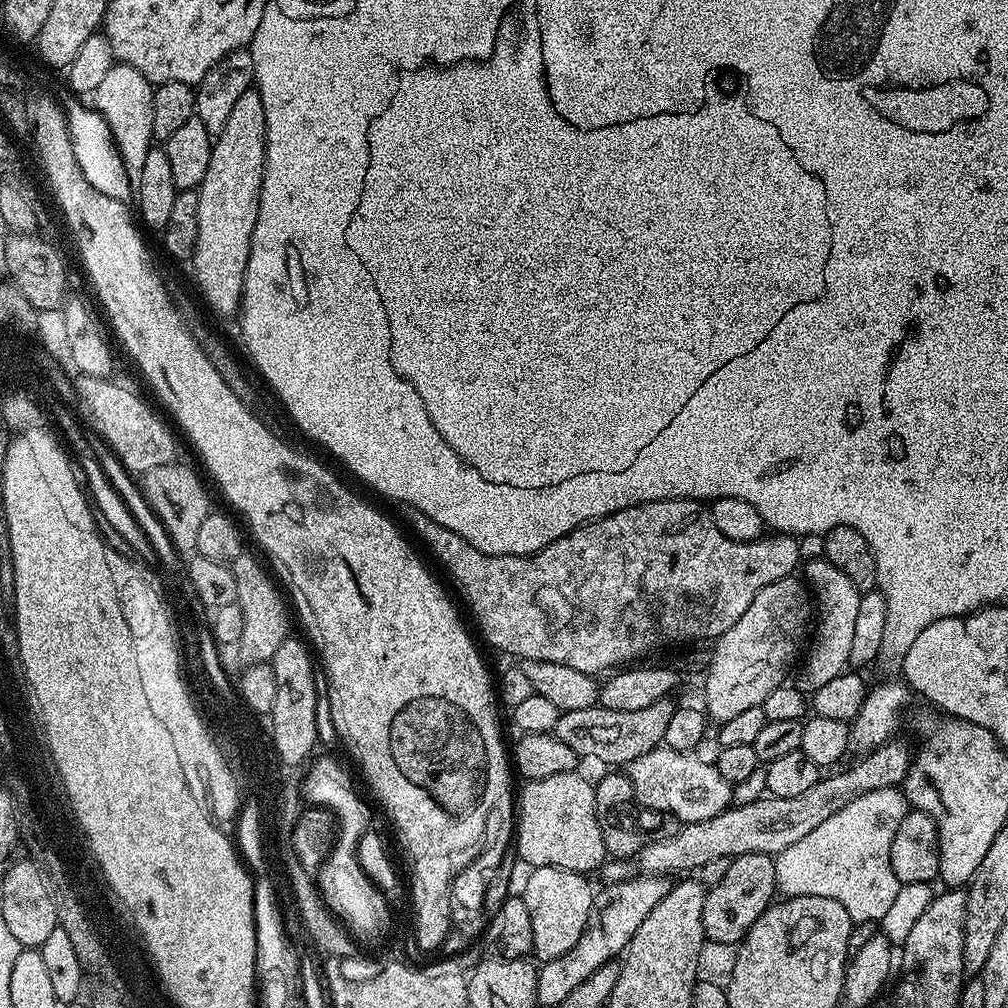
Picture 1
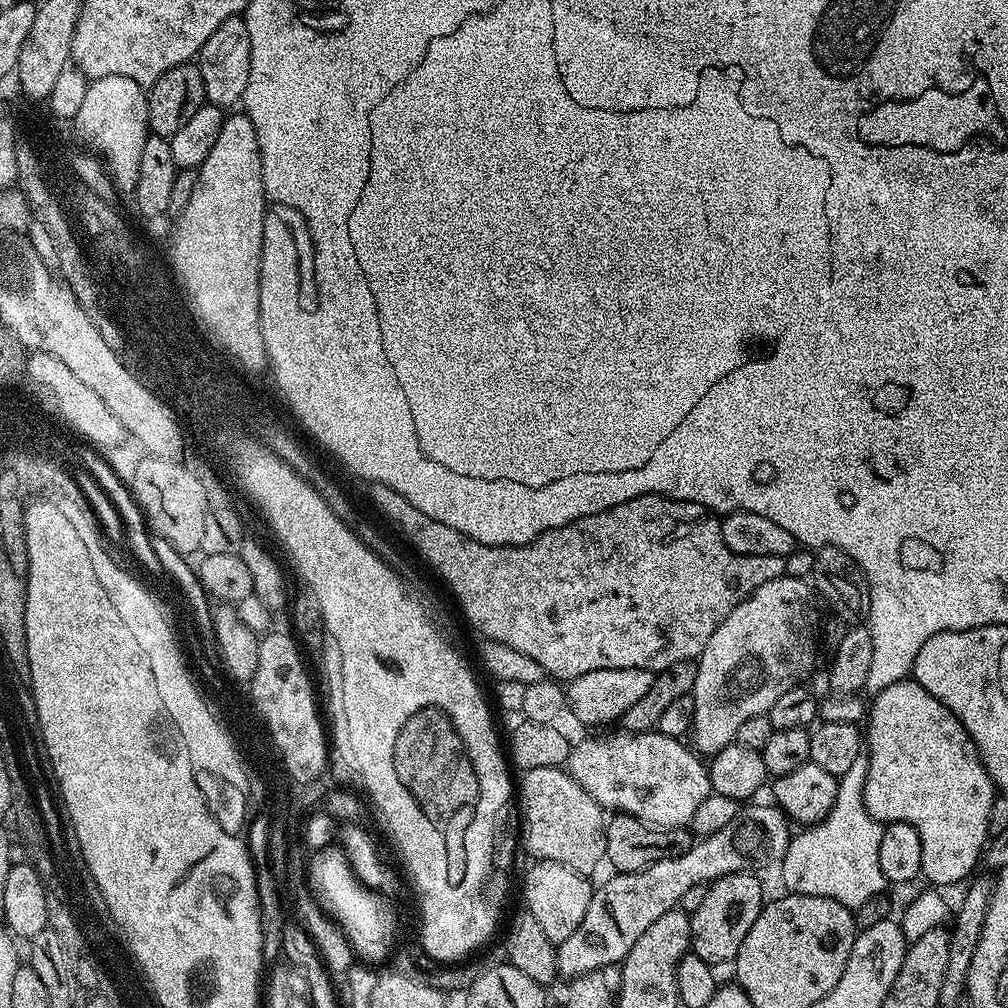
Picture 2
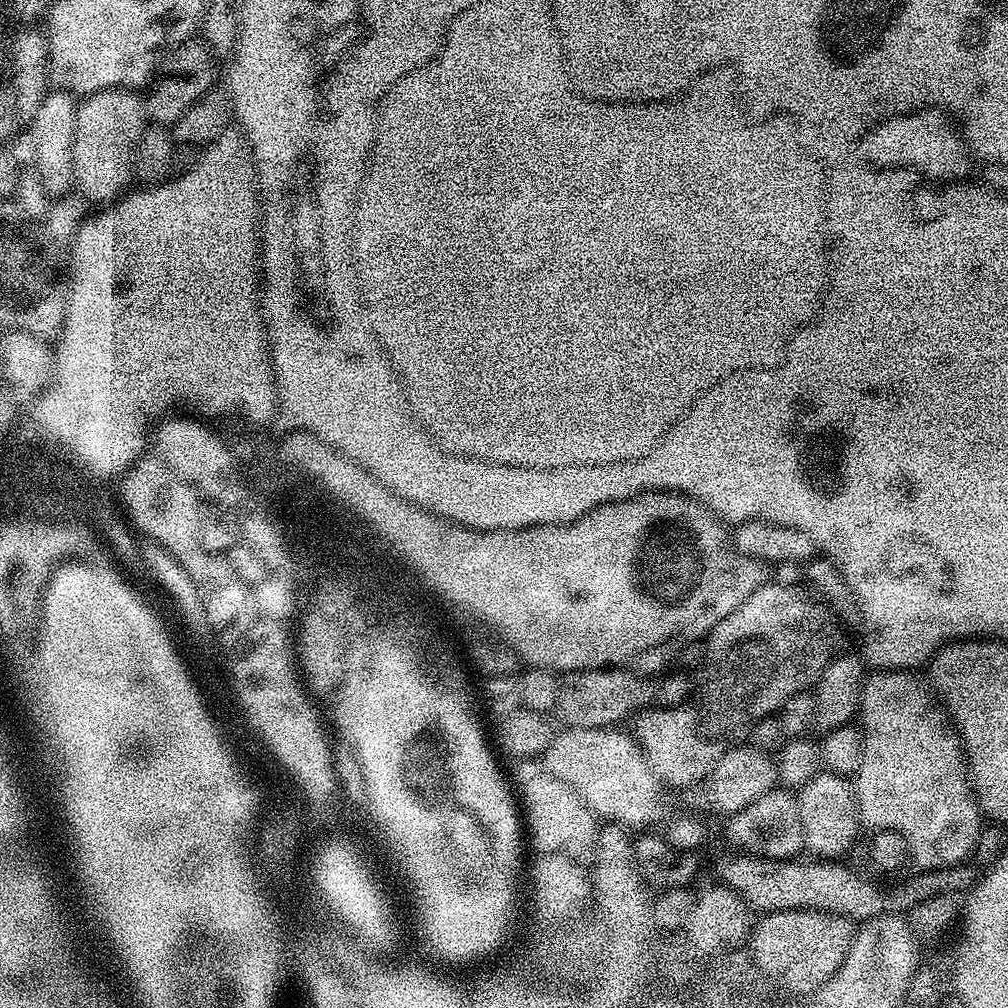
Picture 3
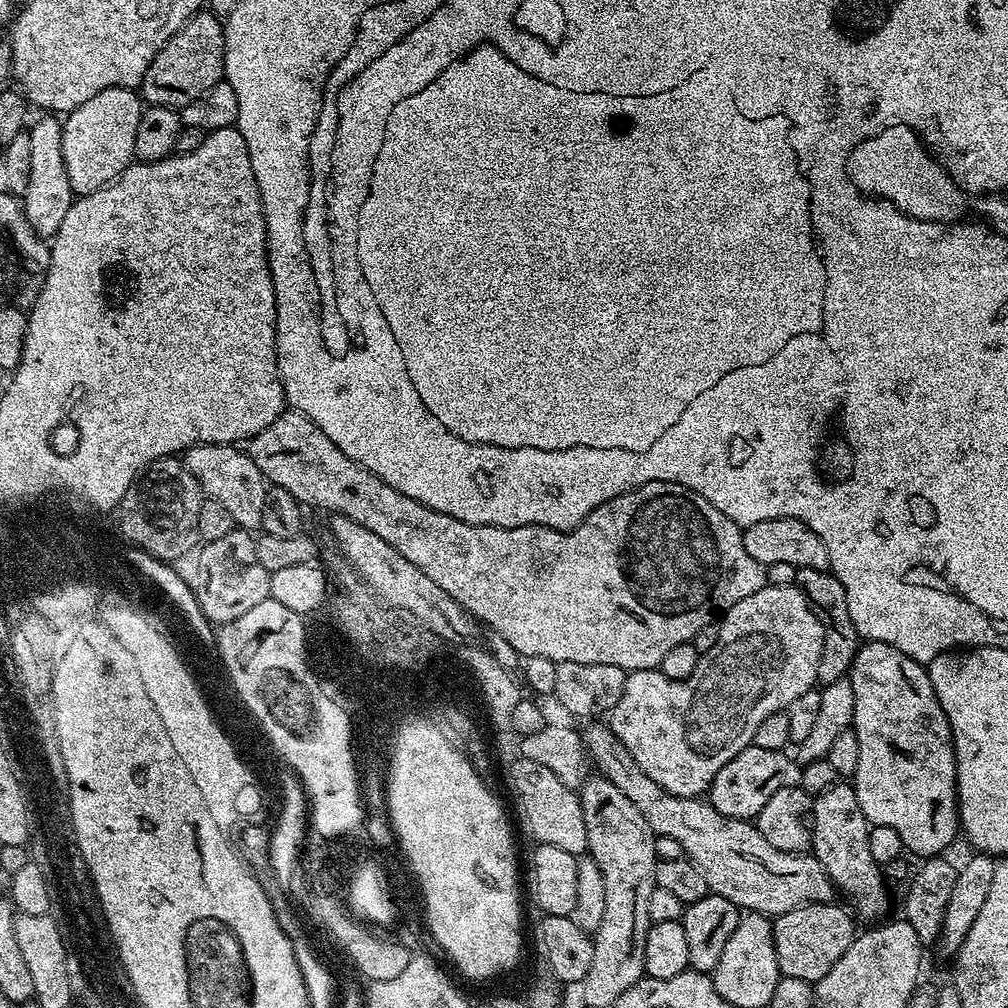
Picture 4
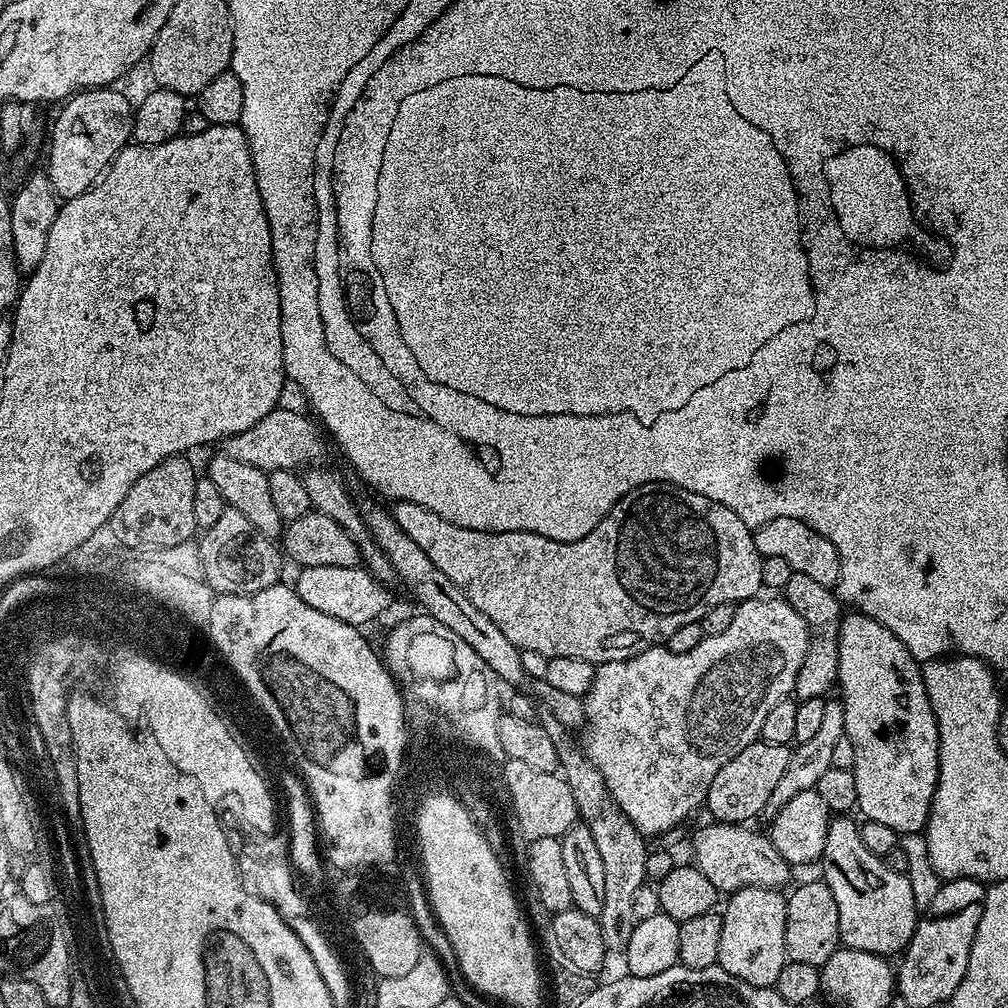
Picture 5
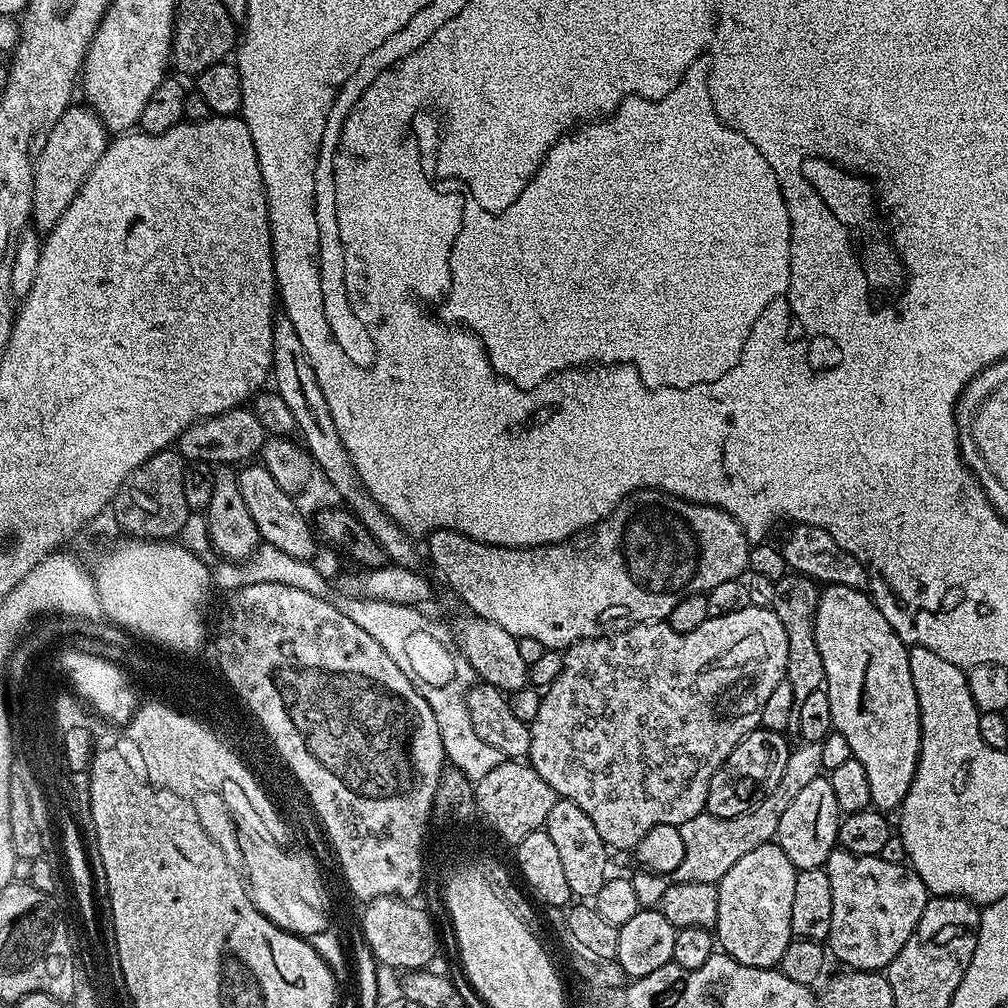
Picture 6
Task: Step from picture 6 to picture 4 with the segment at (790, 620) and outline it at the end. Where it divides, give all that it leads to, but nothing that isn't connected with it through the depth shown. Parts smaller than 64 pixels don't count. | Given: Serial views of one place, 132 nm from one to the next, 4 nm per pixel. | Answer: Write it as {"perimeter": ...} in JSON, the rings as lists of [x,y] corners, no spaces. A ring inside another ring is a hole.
{"perimeter":[[[797,568],[794,587],[806,598],[818,622],[822,622],[824,641],[822,658],[818,662],[819,683],[825,685],[847,677],[852,671],[852,663],[862,641],[854,630],[854,622],[850,619],[850,606],[846,606],[846,590],[842,590],[842,582],[838,582],[838,578],[833,576],[831,571]]]}

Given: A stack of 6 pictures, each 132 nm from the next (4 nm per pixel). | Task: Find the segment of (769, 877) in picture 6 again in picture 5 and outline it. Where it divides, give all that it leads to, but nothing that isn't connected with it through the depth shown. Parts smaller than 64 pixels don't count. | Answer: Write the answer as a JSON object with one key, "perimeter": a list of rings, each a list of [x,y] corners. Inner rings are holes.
{"perimeter":[[[750,886],[731,893],[727,900],[728,905],[722,908],[724,921],[716,959],[718,967],[750,986],[772,988],[786,963],[784,939],[788,902],[785,893],[775,888]]]}

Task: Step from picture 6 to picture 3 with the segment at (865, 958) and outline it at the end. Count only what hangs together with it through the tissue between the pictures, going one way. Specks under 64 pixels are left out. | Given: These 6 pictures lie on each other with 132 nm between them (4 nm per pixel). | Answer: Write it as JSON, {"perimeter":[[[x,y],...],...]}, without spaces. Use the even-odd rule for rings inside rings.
{"perimeter":[[[822,770],[799,788],[796,801],[802,814],[804,848],[812,851],[813,857],[840,858],[843,852],[851,850],[862,824],[856,811],[856,790],[849,777]]]}

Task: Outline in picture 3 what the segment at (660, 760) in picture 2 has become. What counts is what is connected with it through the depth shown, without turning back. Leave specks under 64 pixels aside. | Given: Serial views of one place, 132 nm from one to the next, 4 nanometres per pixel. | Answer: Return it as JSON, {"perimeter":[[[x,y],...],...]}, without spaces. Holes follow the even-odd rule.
{"perimeter":[[[565,727],[565,732],[557,731],[542,757],[548,771],[554,774],[566,786],[570,786],[586,802],[586,806],[595,812],[597,817],[608,822],[617,822],[625,826],[632,824],[652,824],[655,820],[663,821],[664,816],[664,791],[666,785],[652,767],[646,757],[644,749],[640,747],[635,735],[619,732],[619,727],[610,728],[578,728]]]}

